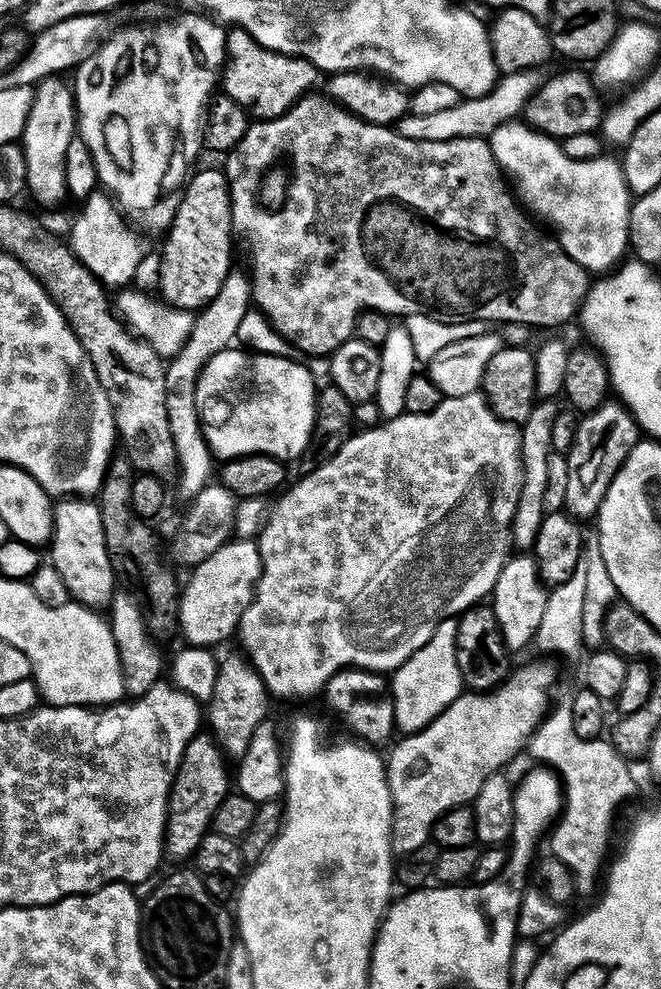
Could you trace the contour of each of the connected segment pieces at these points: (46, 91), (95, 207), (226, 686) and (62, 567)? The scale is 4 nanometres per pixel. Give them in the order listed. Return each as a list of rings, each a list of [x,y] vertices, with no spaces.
[[[49,78],[39,85],[40,93],[36,96],[36,101],[31,101],[28,120],[22,135],[22,149],[25,158],[25,176],[27,191],[32,191],[32,196],[40,204],[56,204],[63,196],[66,196],[66,157],[73,147],[72,132],[78,128],[78,113],[76,101],[71,87],[63,84],[63,79]]]
[[[94,190],[85,197],[82,212],[91,216],[90,221],[76,219],[66,242],[75,258],[105,287],[122,288],[135,281],[133,278],[142,260],[142,248],[135,232],[128,230],[121,216],[123,213],[115,206],[113,199],[109,198],[100,193],[100,190]]]
[[[243,655],[228,656],[219,661],[216,669],[216,689],[214,703],[216,702],[216,717],[212,724],[216,727],[215,739],[221,749],[229,756],[235,758],[244,757],[247,752],[251,735],[257,729],[258,724],[270,716],[268,700],[270,693],[264,686],[264,679],[260,677],[256,669]]]
[[[64,498],[54,508],[54,527],[50,533],[52,557],[50,563],[65,580],[71,599],[80,606],[108,606],[117,587],[112,573],[113,557],[104,541],[104,527],[99,503],[88,498]]]

